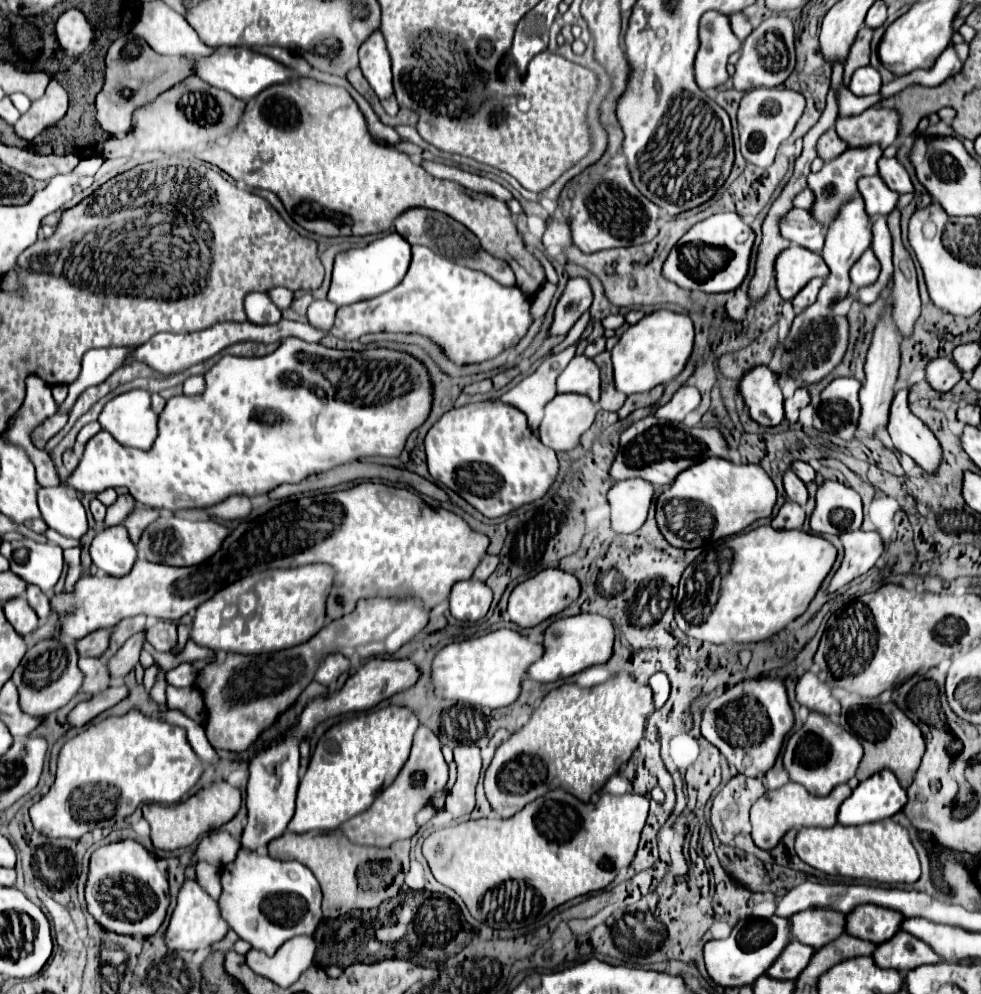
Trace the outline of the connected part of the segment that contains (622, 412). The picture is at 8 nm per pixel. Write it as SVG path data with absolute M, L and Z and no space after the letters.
M656 386L656 388L650 390L650 392L642 392L642 394L632 394L632 396L628 396L626 404L618 410L618 416L620 416L620 418L626 418L626 416L628 416L630 412L634 412L636 408L648 408L648 406L656 404L656 402L660 400L660 396L662 396L662 390L664 390L664 386Z

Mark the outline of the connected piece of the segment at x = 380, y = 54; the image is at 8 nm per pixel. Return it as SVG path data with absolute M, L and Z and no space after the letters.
M380 30L372 32L372 36L360 46L360 68L380 100L392 96L390 56Z

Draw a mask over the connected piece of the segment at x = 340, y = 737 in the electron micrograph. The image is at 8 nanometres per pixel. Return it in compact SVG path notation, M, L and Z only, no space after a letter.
M386 706L376 712L342 720L326 730L318 740L304 778L300 780L296 812L288 830L336 830L342 822L364 812L374 802L376 790L390 786L406 764L416 728L418 718L410 708Z

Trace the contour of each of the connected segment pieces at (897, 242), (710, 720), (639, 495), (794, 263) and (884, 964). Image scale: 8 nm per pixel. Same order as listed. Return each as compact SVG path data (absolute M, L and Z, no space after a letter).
M894 208L894 212L888 214L888 228L892 232L892 240L894 240L894 288L892 288L892 316L896 326L902 330L904 336L908 336L912 332L914 322L920 316L920 294L918 294L918 282L916 282L916 268L914 262L908 254L908 250L902 244L900 238L900 212Z
M750 678L730 686L720 698L712 700L702 716L702 736L714 744L728 762L744 776L762 778L776 762L784 736L794 726L786 688L776 678Z
M632 478L622 480L608 492L608 502L612 506L612 528L618 534L636 532L646 516L654 496L654 486L646 480Z
M790 246L776 258L776 284L784 300L792 300L812 278L828 276L828 266L820 254L800 246Z
M896 932L896 936L876 946L872 960L876 960L880 968L892 968L906 974L912 968L922 964L936 964L942 958L916 936L910 936L908 932Z

